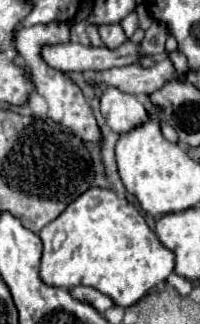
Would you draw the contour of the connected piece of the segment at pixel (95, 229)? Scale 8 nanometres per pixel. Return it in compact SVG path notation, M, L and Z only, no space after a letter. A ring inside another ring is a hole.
M95 186L83 192L39 236L43 240L41 280L47 286L73 288L85 284L107 294L123 308L135 304L151 288L165 282L175 266L175 254L159 242L139 210L109 188Z

